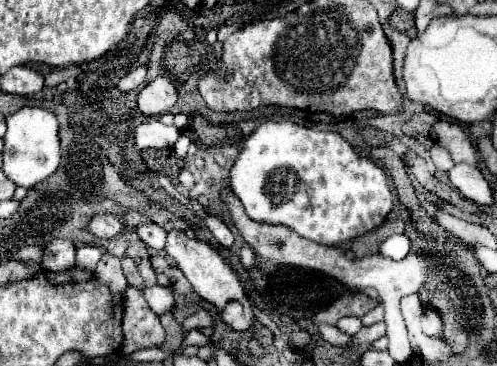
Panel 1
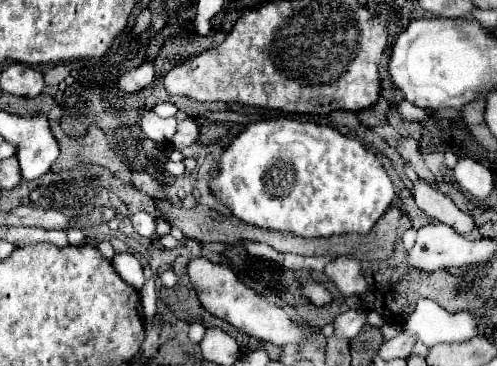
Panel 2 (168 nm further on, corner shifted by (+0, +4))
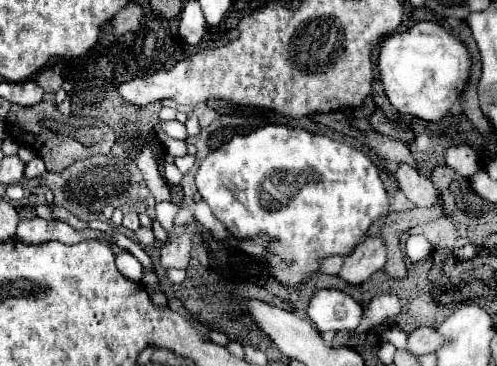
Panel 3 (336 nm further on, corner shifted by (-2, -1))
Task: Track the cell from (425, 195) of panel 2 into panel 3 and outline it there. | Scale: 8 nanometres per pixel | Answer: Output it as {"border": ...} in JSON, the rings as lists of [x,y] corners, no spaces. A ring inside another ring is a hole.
{"border":[[[398,164],[398,170],[396,170],[394,178],[398,182],[398,188],[416,206],[432,208],[432,206],[438,204],[438,192],[436,192],[434,184],[430,182],[430,178],[418,174],[418,170],[410,168],[408,164]]]}

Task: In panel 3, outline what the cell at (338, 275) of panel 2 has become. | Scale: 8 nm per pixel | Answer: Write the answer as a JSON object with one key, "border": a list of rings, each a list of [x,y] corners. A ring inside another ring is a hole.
{"border":[[[366,236],[366,240],[344,258],[340,278],[348,284],[362,284],[386,264],[386,244],[382,236]]]}

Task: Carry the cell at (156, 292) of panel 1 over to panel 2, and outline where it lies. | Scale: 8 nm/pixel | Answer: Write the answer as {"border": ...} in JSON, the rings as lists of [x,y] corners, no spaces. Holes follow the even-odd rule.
{"border":[[[120,253],[120,255],[114,255],[112,259],[112,265],[116,269],[116,273],[128,283],[132,285],[134,289],[142,289],[144,285],[144,277],[140,275],[140,261],[132,255],[132,253]]]}

